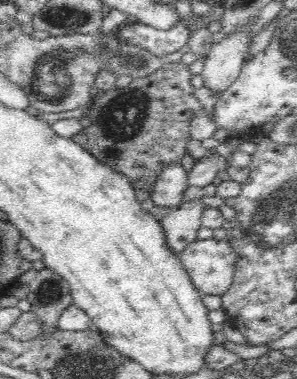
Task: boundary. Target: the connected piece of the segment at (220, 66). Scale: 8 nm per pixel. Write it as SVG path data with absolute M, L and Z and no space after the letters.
M249 31L246 33L235 33L234 35L227 35L219 44L213 44L211 53L205 59L205 66L201 74L203 79L203 86L217 94L218 96L225 92L240 75L242 67L244 66L244 55L248 50Z

